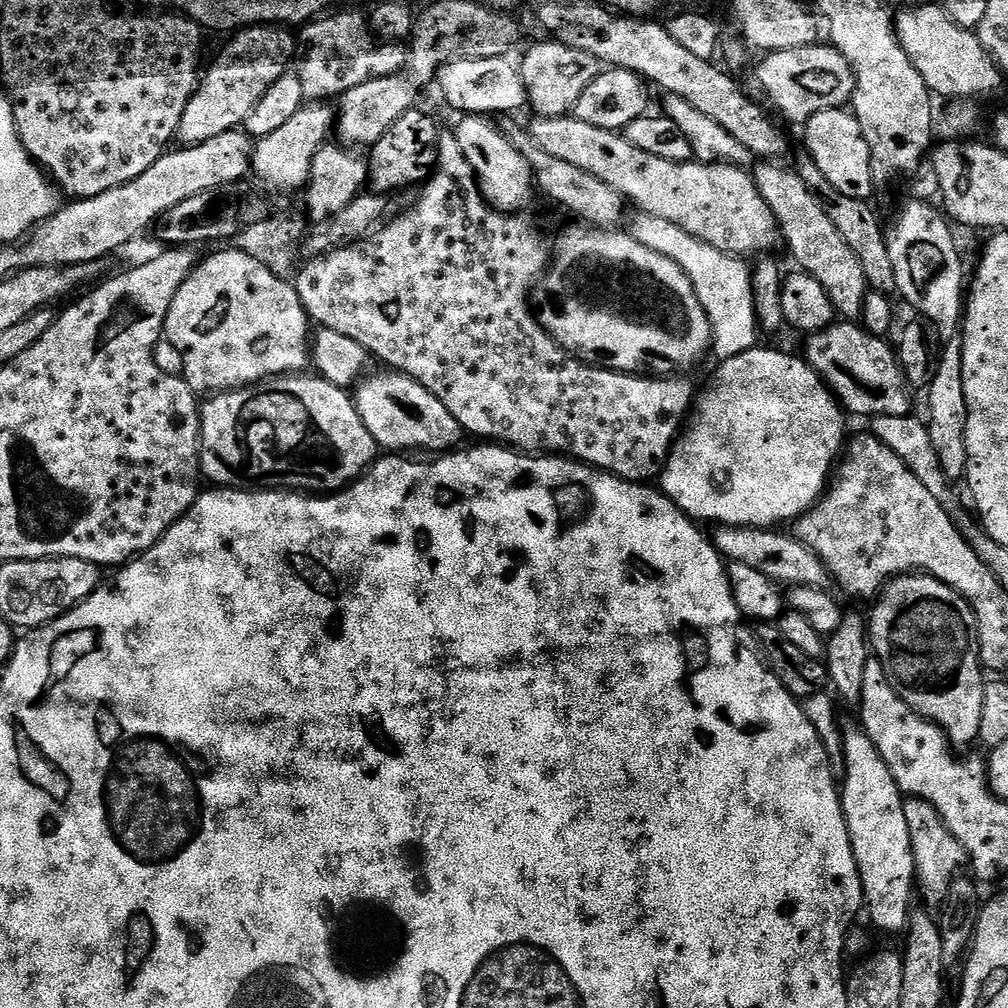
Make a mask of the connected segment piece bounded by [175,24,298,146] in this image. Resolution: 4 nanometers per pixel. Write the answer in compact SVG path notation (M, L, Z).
M253 24L249 27L239 29L236 36L220 53L216 56L216 61L212 65L203 69L200 82L196 86L196 93L186 102L186 110L182 110L182 118L178 122L178 130L175 139L181 145L191 146L210 142L210 138L218 138L218 134L235 132L244 123L244 119L254 110L258 104L258 98L266 94L270 88L286 71L289 71L294 57L298 52L298 40L295 35L292 36L287 27L277 26L275 24Z

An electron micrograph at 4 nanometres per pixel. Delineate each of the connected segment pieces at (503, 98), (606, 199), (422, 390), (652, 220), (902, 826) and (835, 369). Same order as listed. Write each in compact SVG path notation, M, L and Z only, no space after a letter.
M507 55L494 58L466 58L452 60L441 66L435 83L440 84L444 100L459 114L491 117L492 112L516 112L528 104L526 86L520 77L519 67L508 61Z
M512 124L506 128L506 135L512 141L514 147L526 158L526 162L532 167L534 173L534 184L537 189L544 191L548 200L561 204L568 212L577 216L577 221L588 226L597 226L605 230L616 230L621 227L624 220L624 208L626 201L614 186L606 186L602 178L594 178L594 174L586 174L579 166L570 166L563 158L554 158L554 154L548 154L532 140L532 133L527 127L519 128Z
M380 371L384 372L361 379L354 388L358 418L362 418L366 430L370 430L370 438L374 438L377 449L388 454L400 454L408 450L404 448L417 448L420 454L443 454L461 447L460 439L466 436L464 427L458 418L454 418L454 414L450 414L450 410L446 410L446 406L442 406L442 402L438 402L438 398L434 398L434 394L430 394L427 383L410 378L402 372Z
M647 214L637 215L630 227L630 235L642 246L650 246L658 254L670 258L690 278L698 294L698 302L706 310L712 327L711 355L717 361L729 360L746 350L757 347L758 325L754 314L754 294L752 293L752 273L749 265L741 257L731 252L723 252L682 230L666 218Z
M863 727L843 729L844 734L844 770L842 773L842 803L844 817L848 823L850 842L854 850L854 862L858 866L858 874L864 887L866 912L872 915L872 924L884 932L903 933L909 925L909 917L914 911L912 895L918 892L916 882L916 863L910 846L910 829L906 826L904 813L905 797L896 784L894 774L890 774L890 766L878 754L878 746L870 742Z
M834 322L829 328L811 333L807 340L803 359L824 379L832 395L851 415L853 412L865 418L906 416L913 411L913 393L896 359L896 349L887 344L887 339L865 332L856 322Z

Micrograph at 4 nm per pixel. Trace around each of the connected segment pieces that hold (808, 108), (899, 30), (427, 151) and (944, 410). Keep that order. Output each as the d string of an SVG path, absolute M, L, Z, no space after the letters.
M817 42L801 48L769 52L756 68L756 80L765 98L797 126L807 124L810 117L822 110L844 108L856 89L856 76L850 62L838 49L824 44Z
M939 3L897 11L894 27L902 50L906 50L918 74L922 74L929 92L937 97L976 98L972 96L992 91L1002 79L1000 67L982 46L979 35L954 23Z
M423 107L411 108L376 144L371 145L367 153L368 181L371 191L376 194L389 194L399 188L408 188L411 184L420 186L427 181L432 169L436 165L436 157L440 146L440 133L442 125L428 112L423 112Z
M953 338L939 349L936 361L936 373L928 383L928 416L926 423L930 442L938 453L938 462L942 462L942 470L946 478L953 482L963 481L968 471L968 455L966 454L966 386L962 386L962 346L960 340Z

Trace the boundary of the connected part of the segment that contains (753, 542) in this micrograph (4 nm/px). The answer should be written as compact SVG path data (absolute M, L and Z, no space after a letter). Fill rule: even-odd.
M721 524L711 533L713 546L728 562L743 562L745 566L754 566L754 570L762 570L772 580L782 586L814 586L827 589L830 584L828 567L805 546L797 536L784 533L784 530L771 528L739 528L729 524Z

